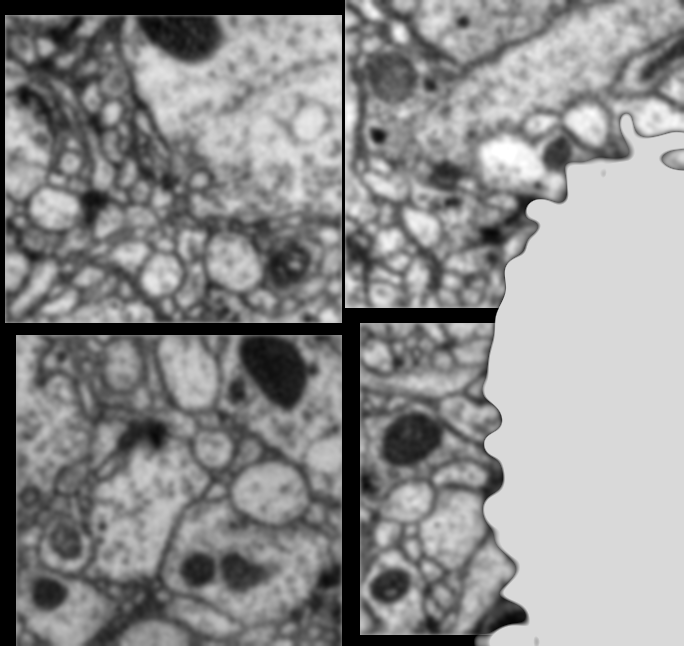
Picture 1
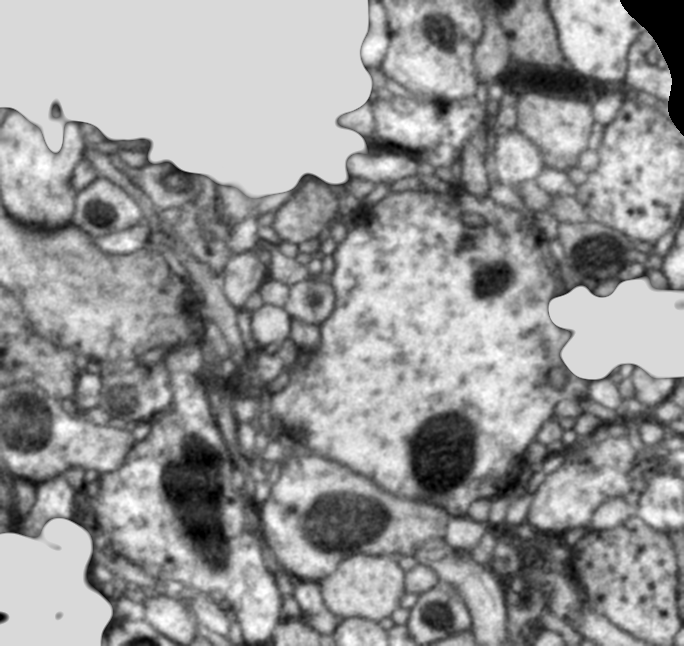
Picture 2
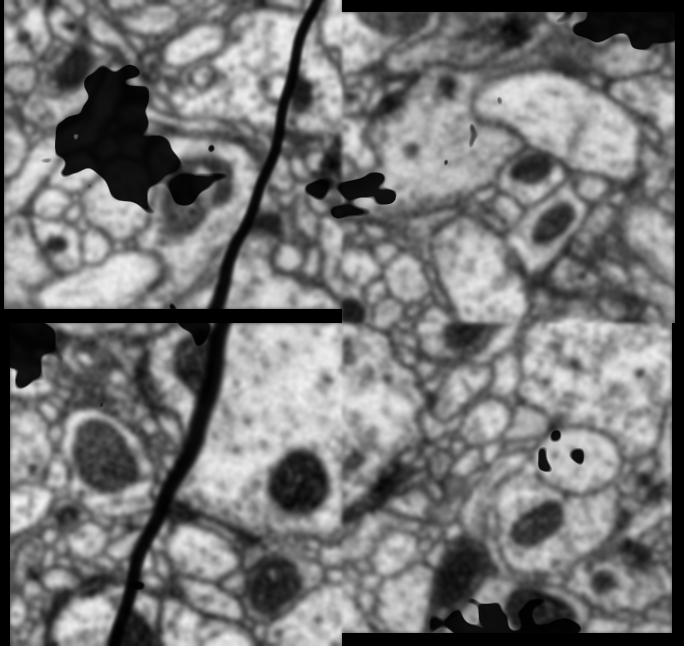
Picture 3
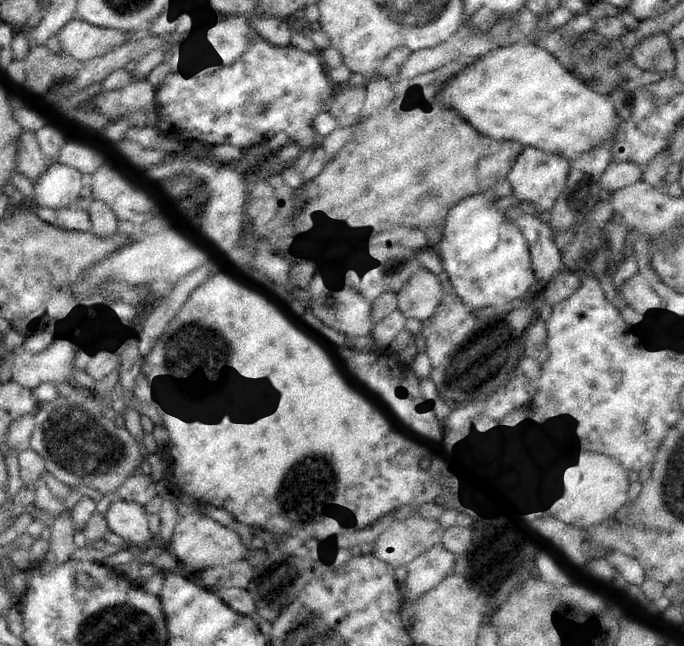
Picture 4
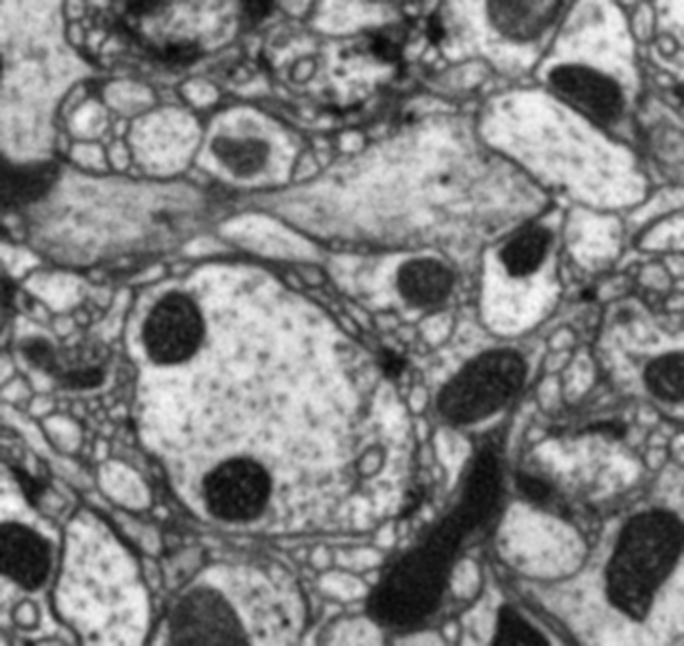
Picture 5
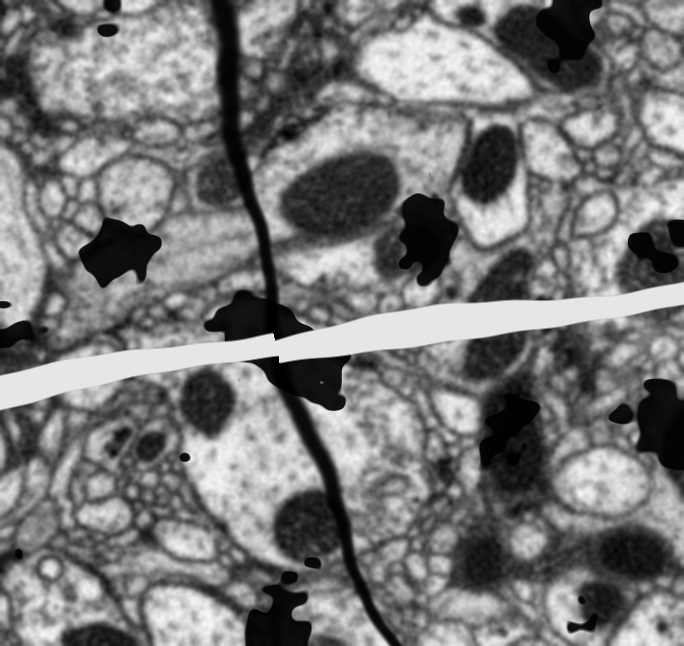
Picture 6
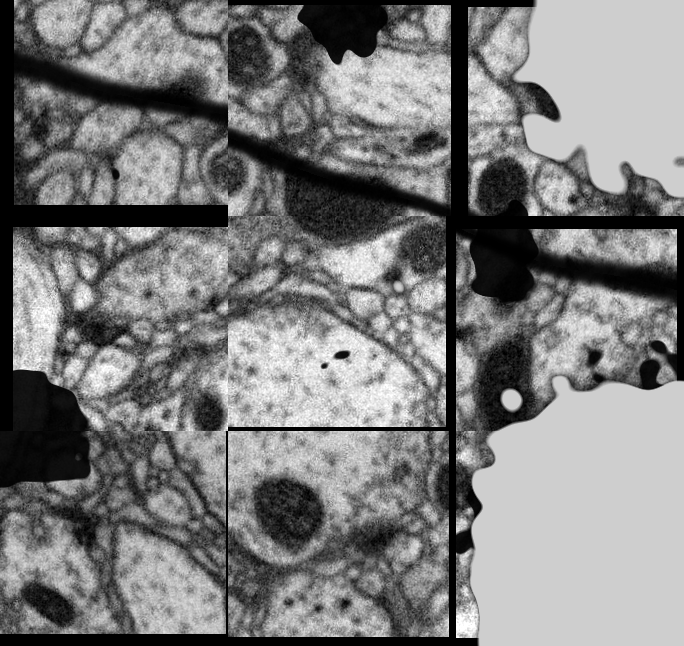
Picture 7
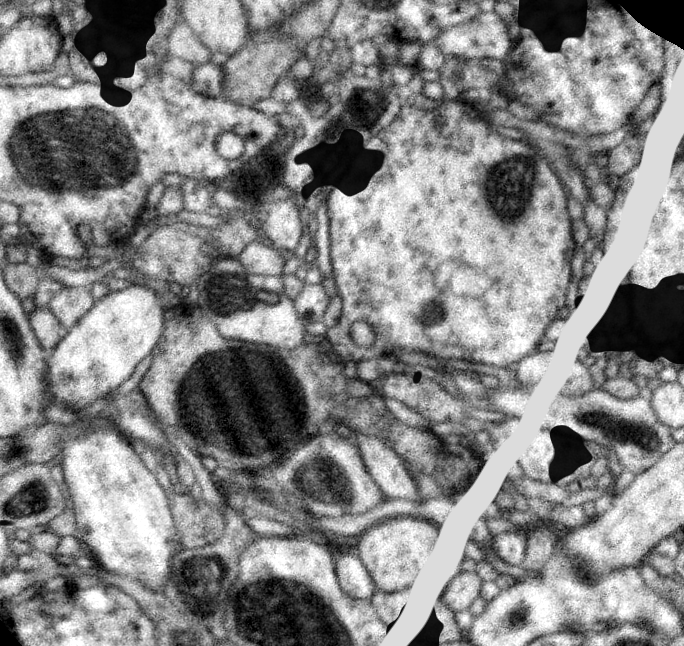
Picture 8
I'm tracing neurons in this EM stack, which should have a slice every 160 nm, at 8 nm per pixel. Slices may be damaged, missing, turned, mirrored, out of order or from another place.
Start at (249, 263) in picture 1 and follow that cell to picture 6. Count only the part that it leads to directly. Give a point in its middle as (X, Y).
(186, 542)

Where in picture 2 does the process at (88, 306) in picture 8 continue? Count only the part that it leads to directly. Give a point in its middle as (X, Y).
(103, 209)

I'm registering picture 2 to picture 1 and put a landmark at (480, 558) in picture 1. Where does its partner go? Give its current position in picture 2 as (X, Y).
(383, 554)

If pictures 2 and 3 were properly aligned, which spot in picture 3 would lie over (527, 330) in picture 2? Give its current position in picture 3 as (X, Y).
(237, 474)

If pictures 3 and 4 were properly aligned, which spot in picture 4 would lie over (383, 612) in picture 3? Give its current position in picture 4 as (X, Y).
(406, 619)

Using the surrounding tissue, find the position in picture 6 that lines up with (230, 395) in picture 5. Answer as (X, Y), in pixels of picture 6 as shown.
(282, 427)

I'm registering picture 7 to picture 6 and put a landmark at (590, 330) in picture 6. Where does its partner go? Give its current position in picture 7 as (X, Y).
(597, 298)

